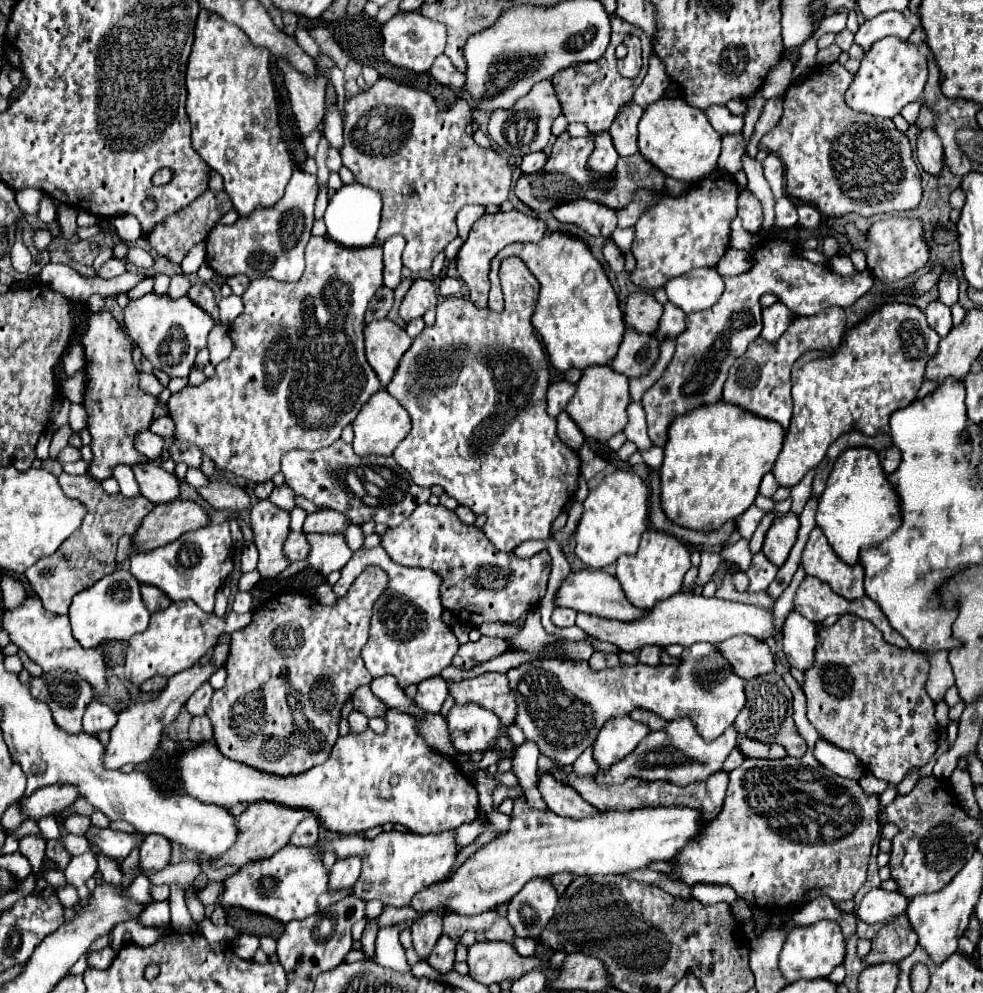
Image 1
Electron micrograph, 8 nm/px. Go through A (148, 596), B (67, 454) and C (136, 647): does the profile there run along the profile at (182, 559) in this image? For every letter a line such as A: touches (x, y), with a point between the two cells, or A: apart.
A: touches (158, 588)
B: apart
C: touches (195, 603)

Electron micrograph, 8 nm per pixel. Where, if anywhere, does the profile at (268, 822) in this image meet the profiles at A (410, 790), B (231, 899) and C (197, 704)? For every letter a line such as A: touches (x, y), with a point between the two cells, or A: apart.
A: touches (284, 804)
B: touches (266, 857)
C: apart

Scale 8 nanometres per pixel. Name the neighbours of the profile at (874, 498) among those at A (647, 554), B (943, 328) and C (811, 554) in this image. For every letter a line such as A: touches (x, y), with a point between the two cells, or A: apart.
A: apart
B: apart
C: touches (832, 547)

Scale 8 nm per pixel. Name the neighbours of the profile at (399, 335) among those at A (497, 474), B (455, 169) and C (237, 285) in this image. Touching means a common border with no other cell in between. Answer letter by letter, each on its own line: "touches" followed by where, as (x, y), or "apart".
A: touches (399, 363)
B: apart
C: apart

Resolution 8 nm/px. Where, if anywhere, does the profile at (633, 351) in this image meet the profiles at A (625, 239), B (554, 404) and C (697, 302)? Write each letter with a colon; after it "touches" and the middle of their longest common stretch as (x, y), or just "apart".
A: apart
B: apart
C: apart

